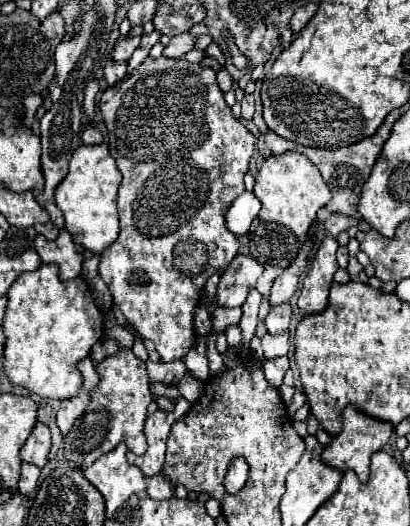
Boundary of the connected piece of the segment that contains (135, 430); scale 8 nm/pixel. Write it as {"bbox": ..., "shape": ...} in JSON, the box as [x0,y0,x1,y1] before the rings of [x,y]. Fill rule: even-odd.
{"bbox":[63,348,153,470],"shape":[[[121,348],[117,354],[99,362],[95,370],[101,382],[93,390],[91,404],[79,422],[75,422],[71,434],[63,438],[63,452],[79,470],[91,466],[99,456],[113,450],[119,442],[125,442],[133,454],[143,454],[147,450],[143,426],[147,418],[147,406],[153,402],[153,396],[149,392],[151,380],[147,376],[145,362],[141,362],[129,348]]]}

